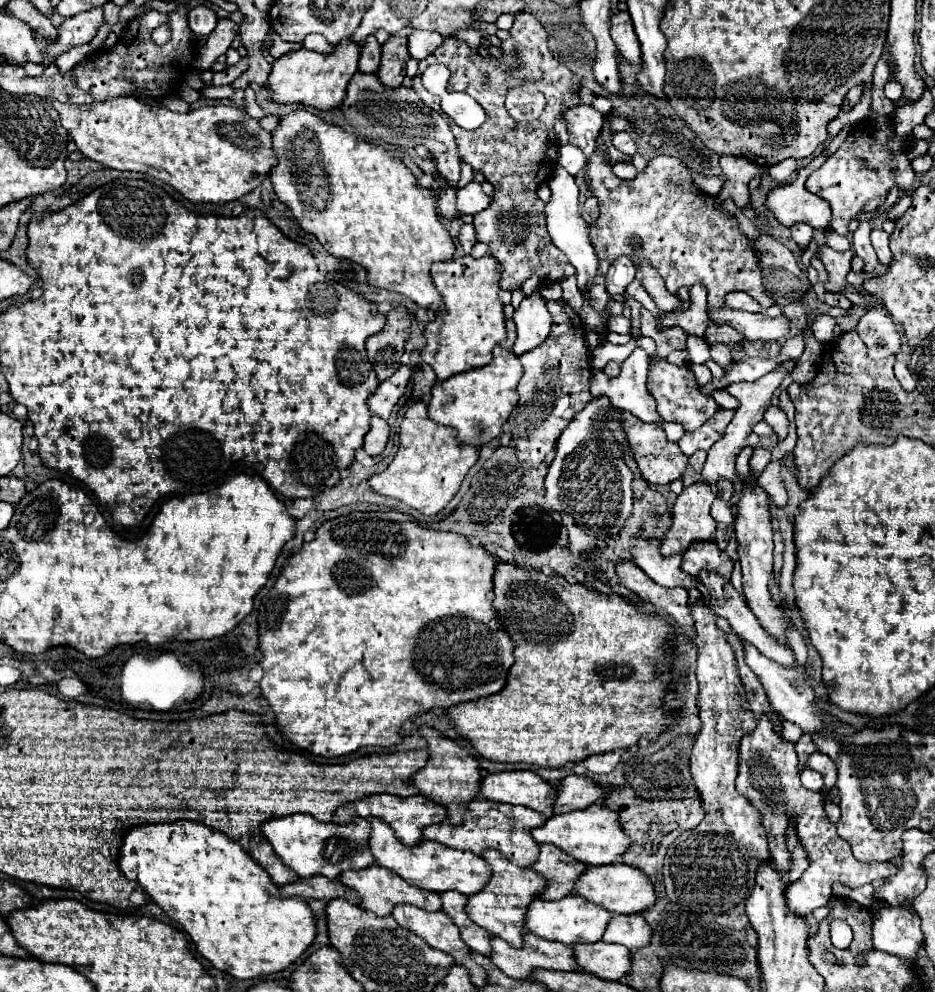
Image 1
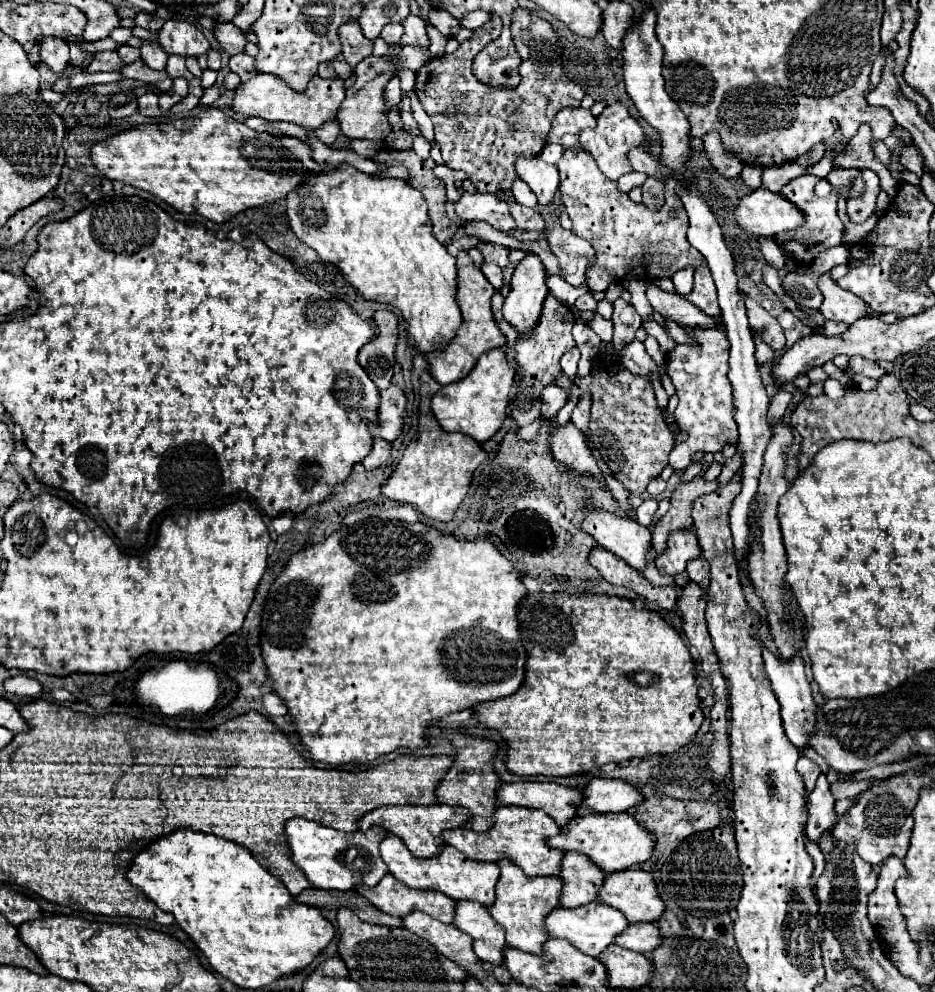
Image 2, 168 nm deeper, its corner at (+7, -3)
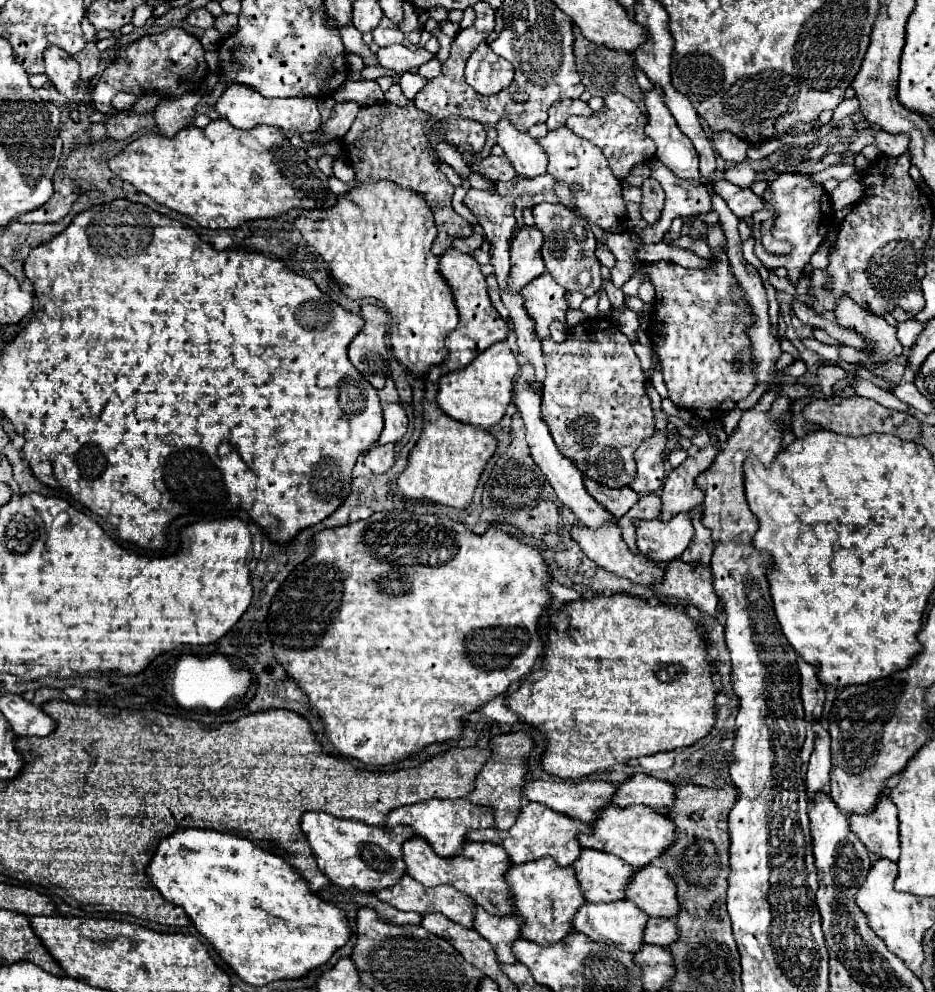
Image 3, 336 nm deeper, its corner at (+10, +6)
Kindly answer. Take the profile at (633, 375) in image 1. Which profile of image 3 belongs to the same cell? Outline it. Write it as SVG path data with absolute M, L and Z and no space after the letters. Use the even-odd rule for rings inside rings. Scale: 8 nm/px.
M605 283L603 289L607 291L607 297L609 297L611 307L613 307L615 311L621 311L621 309L627 307L627 303L625 303L625 295L623 295L621 289L617 289L613 283Z

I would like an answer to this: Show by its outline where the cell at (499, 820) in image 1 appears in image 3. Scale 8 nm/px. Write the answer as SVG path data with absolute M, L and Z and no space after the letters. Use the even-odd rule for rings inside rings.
M527 803L521 807L517 821L513 823L511 829L507 829L507 831L471 829L467 833L467 841L501 845L513 863L527 863L527 861L537 861L541 857L553 857L557 861L557 865L571 865L579 857L579 851L581 851L577 835L587 833L587 831L591 831L589 823L571 819L571 817L557 813L541 803Z

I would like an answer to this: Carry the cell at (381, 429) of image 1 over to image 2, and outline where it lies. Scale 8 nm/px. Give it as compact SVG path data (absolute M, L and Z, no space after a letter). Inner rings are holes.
M374 440L372 452L362 460L362 466L366 470L378 470L382 466L386 466L386 460L390 458L390 446L384 440Z

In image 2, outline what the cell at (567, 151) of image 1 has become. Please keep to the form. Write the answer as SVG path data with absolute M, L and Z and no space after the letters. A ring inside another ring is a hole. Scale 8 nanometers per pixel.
M546 144L544 148L542 148L542 152L540 152L540 158L544 160L544 162L550 162L550 164L556 164L558 162L558 158L560 158L560 154L562 154L562 146L558 146L558 144Z

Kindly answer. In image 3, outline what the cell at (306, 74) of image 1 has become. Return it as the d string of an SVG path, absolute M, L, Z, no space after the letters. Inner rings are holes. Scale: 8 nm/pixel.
M231 85L217 101L217 113L227 119L233 127L239 129L251 129L255 125L273 125L281 127L287 137L301 135L307 131L315 131L321 125L319 109L317 109L317 97L287 97L287 99L269 99L261 97L257 89L249 89L247 85Z

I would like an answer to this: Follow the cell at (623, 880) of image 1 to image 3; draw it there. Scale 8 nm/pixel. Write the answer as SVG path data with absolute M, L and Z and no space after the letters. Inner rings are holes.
M657 865L633 873L629 885L625 885L625 899L633 901L649 917L673 917L679 911L675 883Z

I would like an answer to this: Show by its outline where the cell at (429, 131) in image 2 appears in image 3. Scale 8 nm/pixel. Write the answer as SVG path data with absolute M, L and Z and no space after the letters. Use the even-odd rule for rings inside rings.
M435 54L434 57L419 67L418 74L427 79L432 79L438 76L441 72L441 63Z

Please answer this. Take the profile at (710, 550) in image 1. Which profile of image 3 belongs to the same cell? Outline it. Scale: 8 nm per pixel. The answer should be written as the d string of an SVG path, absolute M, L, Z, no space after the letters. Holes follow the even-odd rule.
M677 513L667 523L661 523L659 519L641 521L641 527L637 529L637 545L641 553L655 561L673 561L681 557L693 535L695 529L691 515Z

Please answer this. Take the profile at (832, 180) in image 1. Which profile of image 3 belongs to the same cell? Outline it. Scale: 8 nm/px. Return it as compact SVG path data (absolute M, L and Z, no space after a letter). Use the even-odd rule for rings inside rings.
M779 173L779 177L769 183L769 187L763 193L763 199L767 201L767 207L763 211L757 211L753 215L753 237L755 237L755 255L759 257L759 261L767 267L785 267L789 271L789 279L795 285L797 277L801 275L801 269L809 263L811 255L817 251L817 247L821 245L821 241L825 239L829 225L831 225L831 201L827 191L823 189L823 185L817 185L811 181L809 175L805 173ZM761 221L773 221L773 237L775 239L783 239L793 243L793 253L781 257L781 255L773 255L769 251L765 251L765 247L761 245L761 233L759 233L759 225Z

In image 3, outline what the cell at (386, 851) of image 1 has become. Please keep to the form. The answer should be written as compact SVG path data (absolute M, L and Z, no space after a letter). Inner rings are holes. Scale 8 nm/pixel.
M413 835L401 845L401 851L405 857L407 873L415 881L419 881L427 887L451 885L451 887L459 889L461 893L469 895L477 905L481 905L485 911L489 911L493 915L513 913L513 907L509 903L509 889L505 889L507 885L503 883L503 873L511 861L509 861L505 849L501 849L499 845L467 841L457 857L437 857L437 853L429 847L429 843L425 839Z

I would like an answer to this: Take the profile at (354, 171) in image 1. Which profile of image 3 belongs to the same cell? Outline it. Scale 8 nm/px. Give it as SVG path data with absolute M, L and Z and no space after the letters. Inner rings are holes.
M377 181L371 185L357 185L349 189L345 195L339 195L335 205L329 209L309 209L301 211L301 215L293 221L301 231L305 241L315 247L315 251L329 263L329 271L337 279L341 291L349 299L373 297L385 305L385 309L393 315L391 323L391 347L395 359L407 367L413 375L423 375L431 365L441 365L447 357L445 335L449 335L457 323L459 313L455 305L453 291L447 281L439 275L439 255L433 255L431 245L437 235L431 209L417 197L417 193L409 193L393 181Z

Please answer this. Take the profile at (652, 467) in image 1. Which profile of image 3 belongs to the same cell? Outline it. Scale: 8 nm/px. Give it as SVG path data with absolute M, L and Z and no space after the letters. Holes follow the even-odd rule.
M591 317L567 331L563 343L555 343L551 337L543 341L543 357L547 365L547 377L543 381L543 421L547 423L557 449L587 477L605 483L609 487L631 485L635 477L635 441L645 441L657 431L651 399L645 393L643 371L639 357L633 351L629 337L625 337L615 321Z

